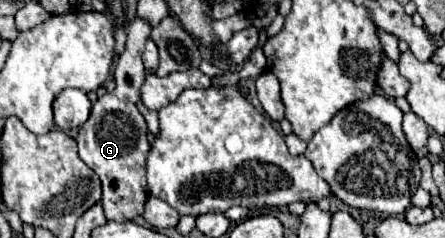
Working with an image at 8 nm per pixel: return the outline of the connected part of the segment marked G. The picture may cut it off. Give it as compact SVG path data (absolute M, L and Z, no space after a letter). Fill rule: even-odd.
M138 16L130 22L126 50L116 60L114 70L116 88L96 100L90 118L80 126L80 132L76 136L78 156L84 160L88 168L92 168L98 174L102 182L104 214L108 220L116 222L126 222L140 216L150 194L146 188L146 156L150 146L146 140L144 116L136 108L136 102L140 100L138 88L142 86L142 80L146 76L140 54L144 42L150 36L150 30L152 30L150 24L146 24Z

